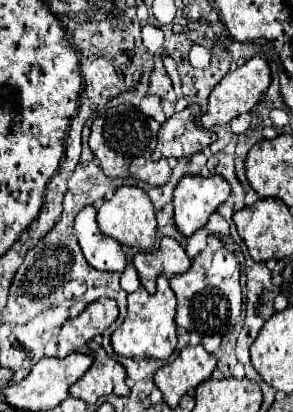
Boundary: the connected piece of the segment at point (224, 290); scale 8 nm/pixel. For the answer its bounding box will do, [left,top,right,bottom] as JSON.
[169,236,241,336]

